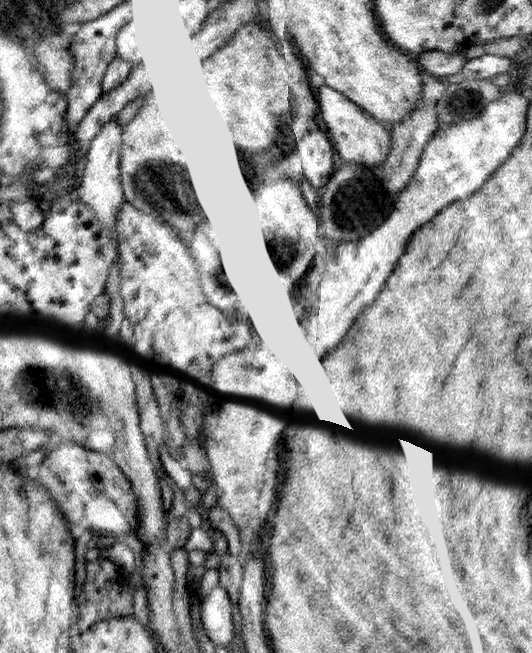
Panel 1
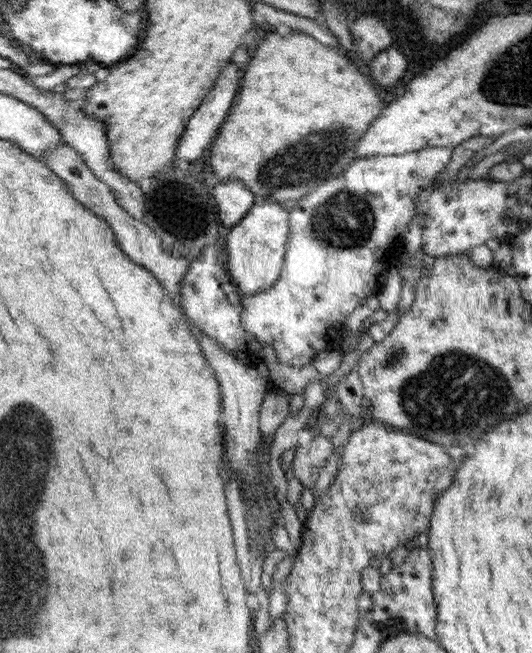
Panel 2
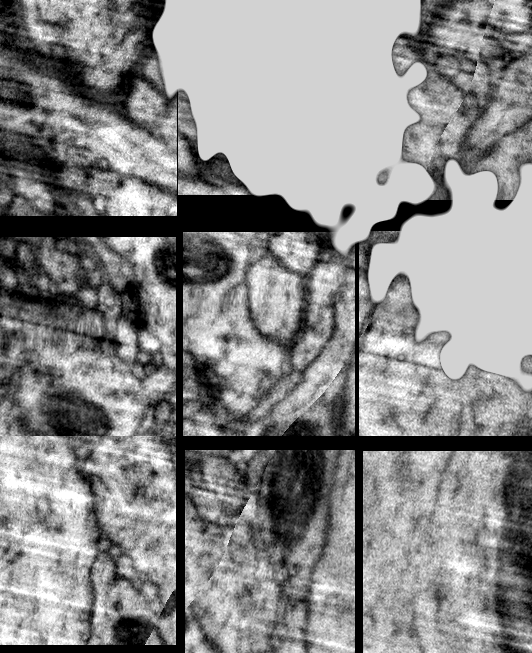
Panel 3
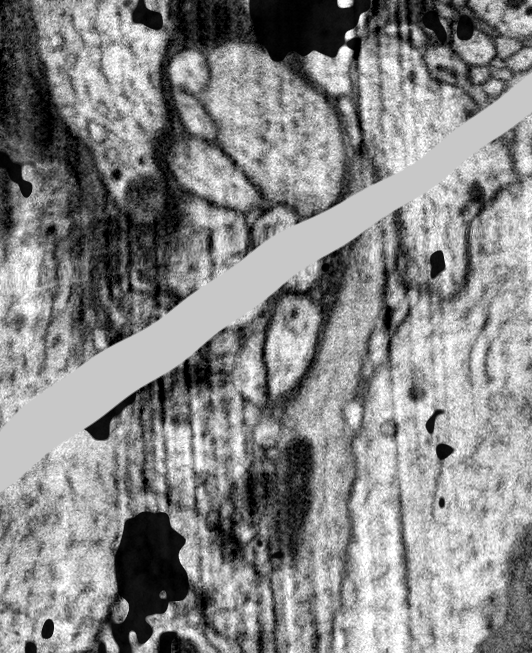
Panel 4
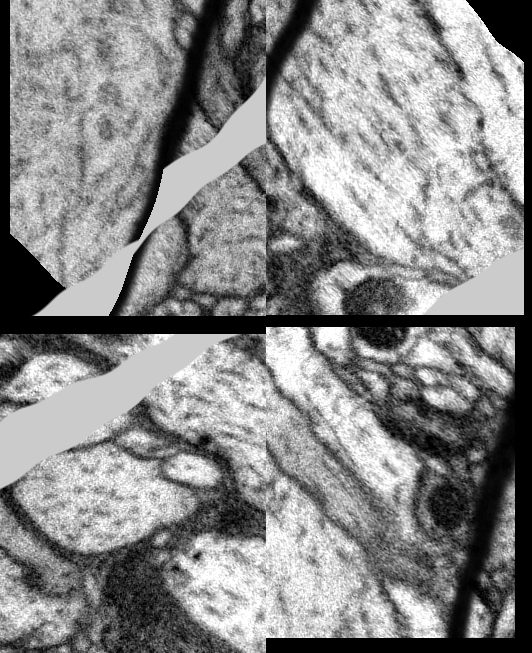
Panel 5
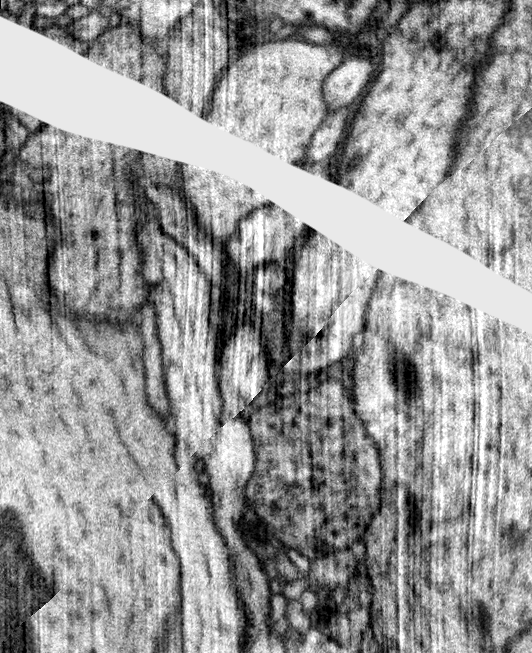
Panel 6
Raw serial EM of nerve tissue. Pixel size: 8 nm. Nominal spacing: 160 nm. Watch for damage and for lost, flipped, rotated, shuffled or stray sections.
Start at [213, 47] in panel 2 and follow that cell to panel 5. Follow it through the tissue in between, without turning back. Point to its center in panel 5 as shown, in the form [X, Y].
[237, 240]

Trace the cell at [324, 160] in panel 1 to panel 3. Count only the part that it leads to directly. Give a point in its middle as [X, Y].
[299, 251]

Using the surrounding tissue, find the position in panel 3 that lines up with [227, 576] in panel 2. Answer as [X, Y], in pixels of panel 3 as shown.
[321, 572]

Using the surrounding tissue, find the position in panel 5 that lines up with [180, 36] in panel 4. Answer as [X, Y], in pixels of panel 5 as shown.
[252, 499]

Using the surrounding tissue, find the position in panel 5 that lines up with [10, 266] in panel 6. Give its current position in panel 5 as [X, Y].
[119, 188]

